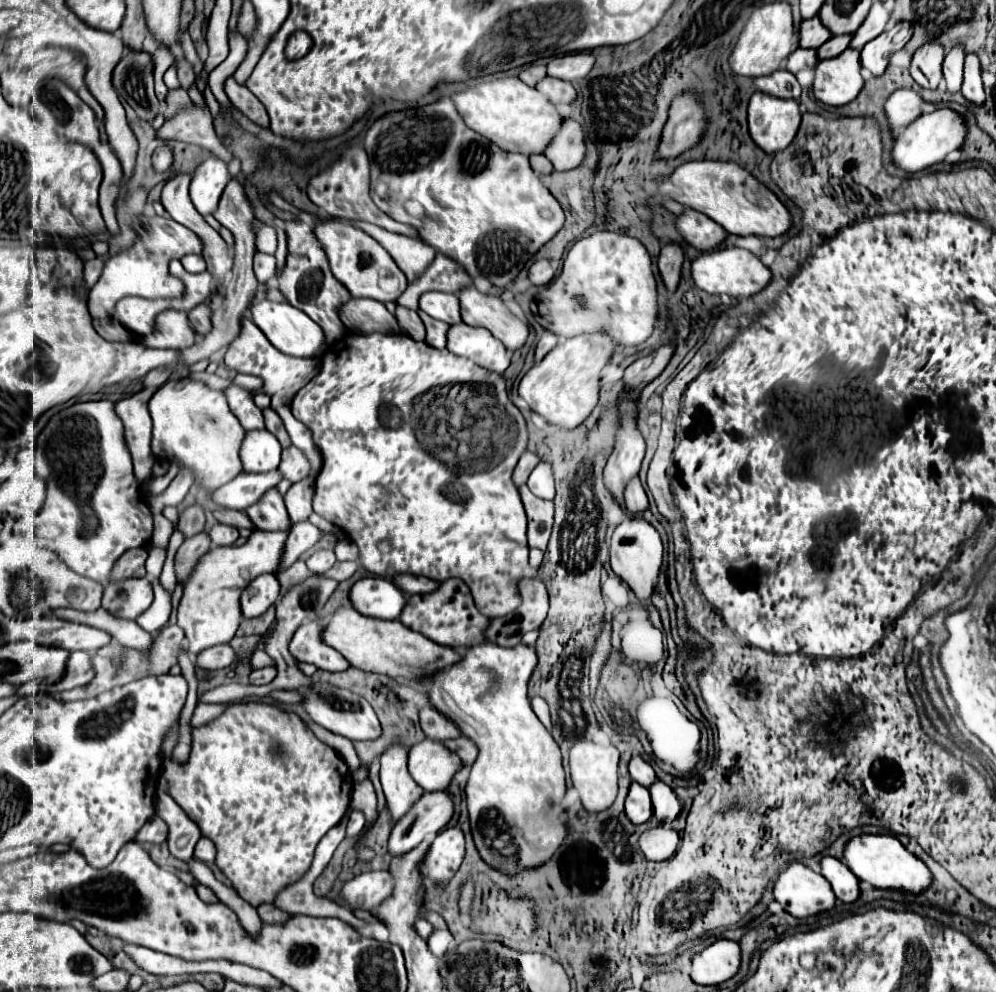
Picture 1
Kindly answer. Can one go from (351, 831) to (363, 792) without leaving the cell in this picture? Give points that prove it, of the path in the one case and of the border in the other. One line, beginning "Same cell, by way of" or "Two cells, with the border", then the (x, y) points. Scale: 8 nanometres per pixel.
Two cells, with the border (353, 808), (357, 808), (358, 811), (361, 811), (364, 814), (365, 827), (363, 829)

